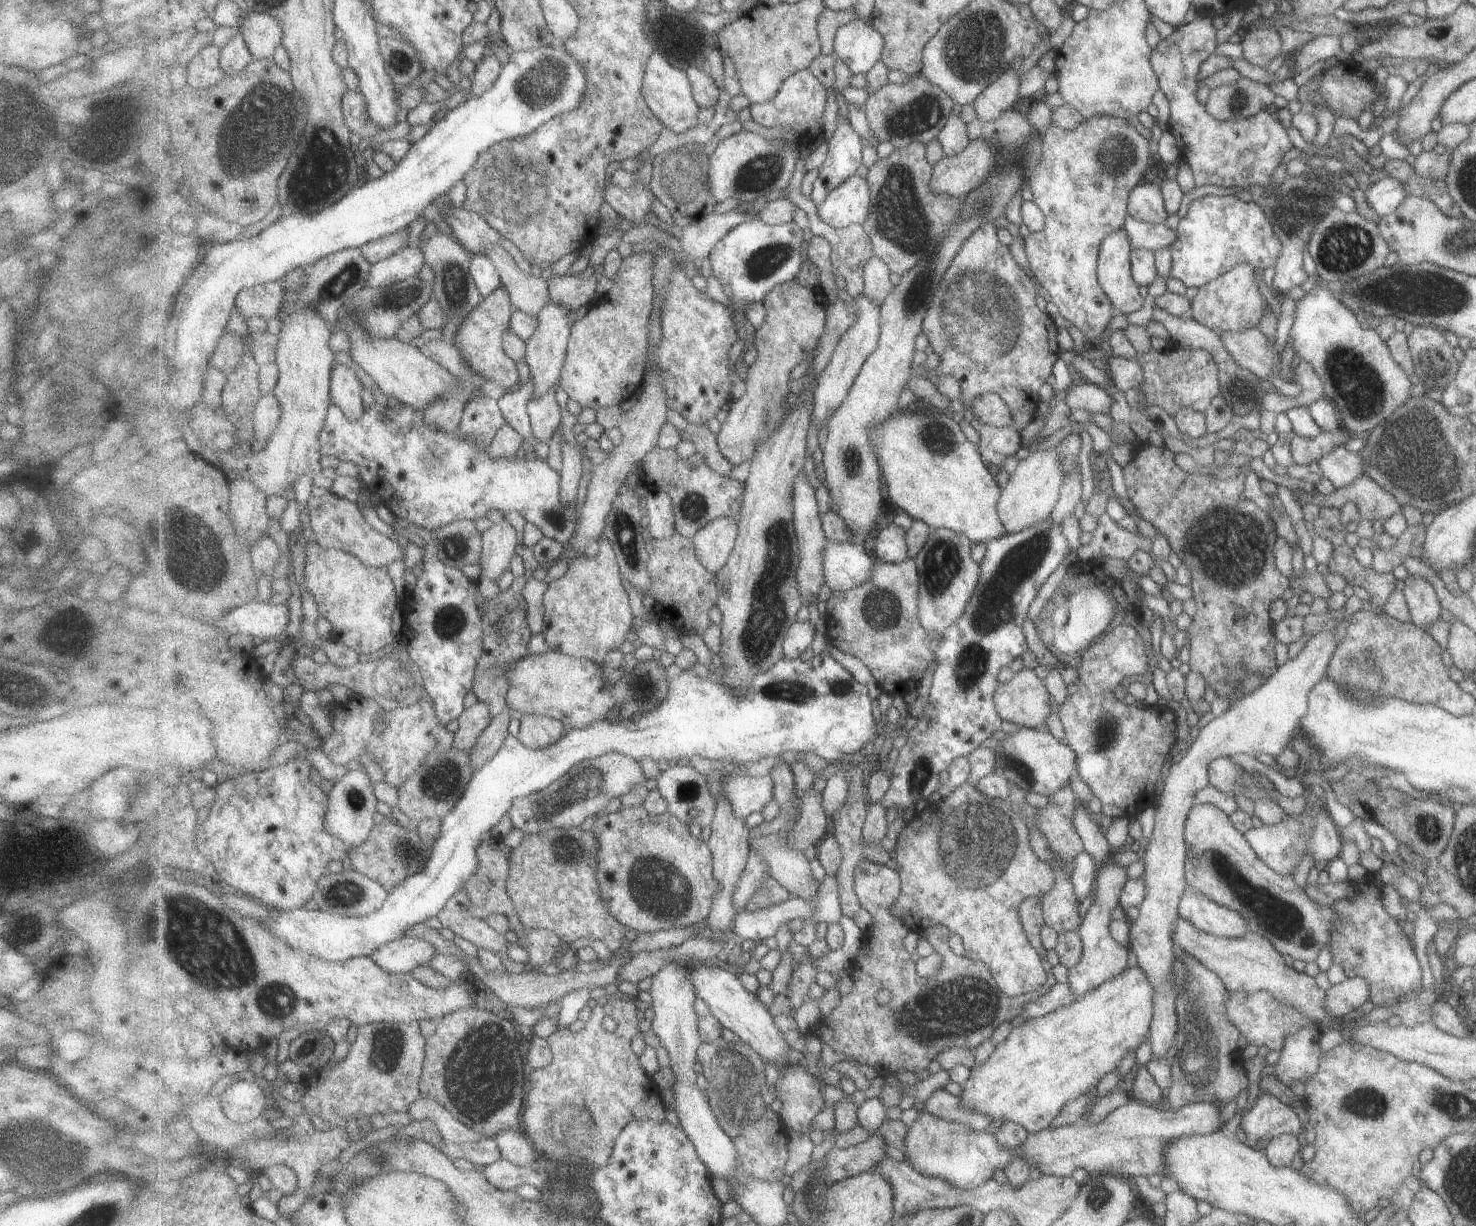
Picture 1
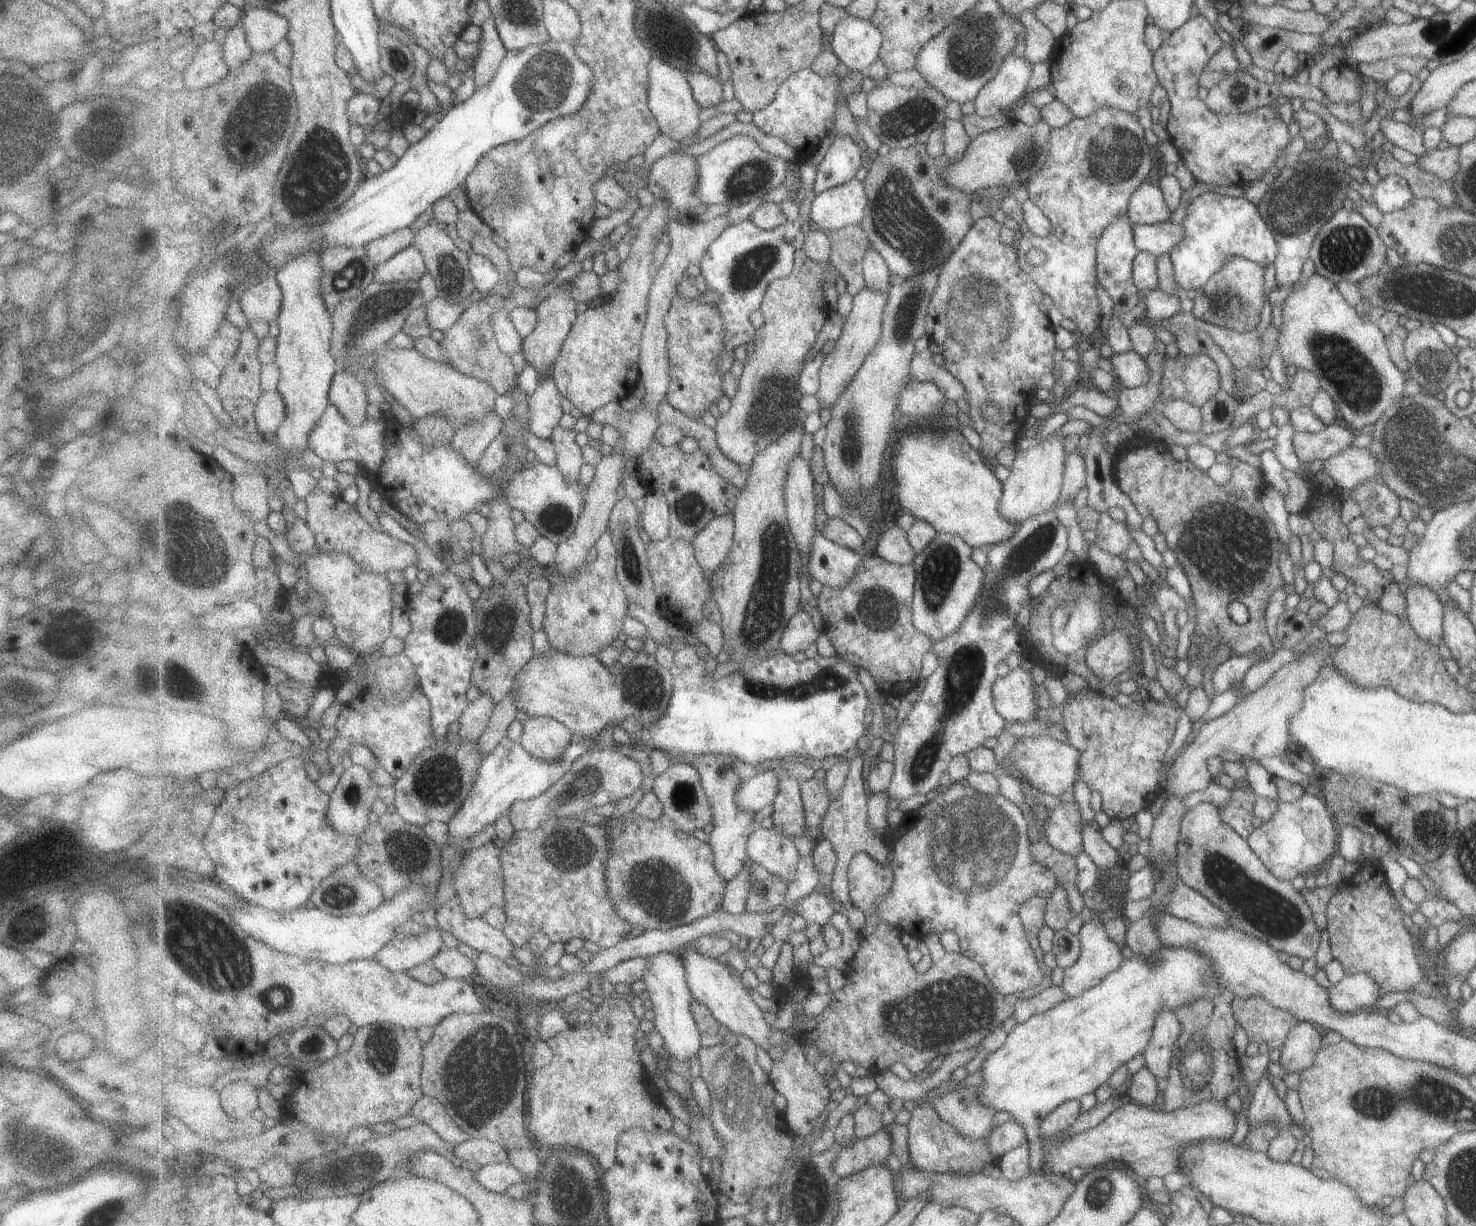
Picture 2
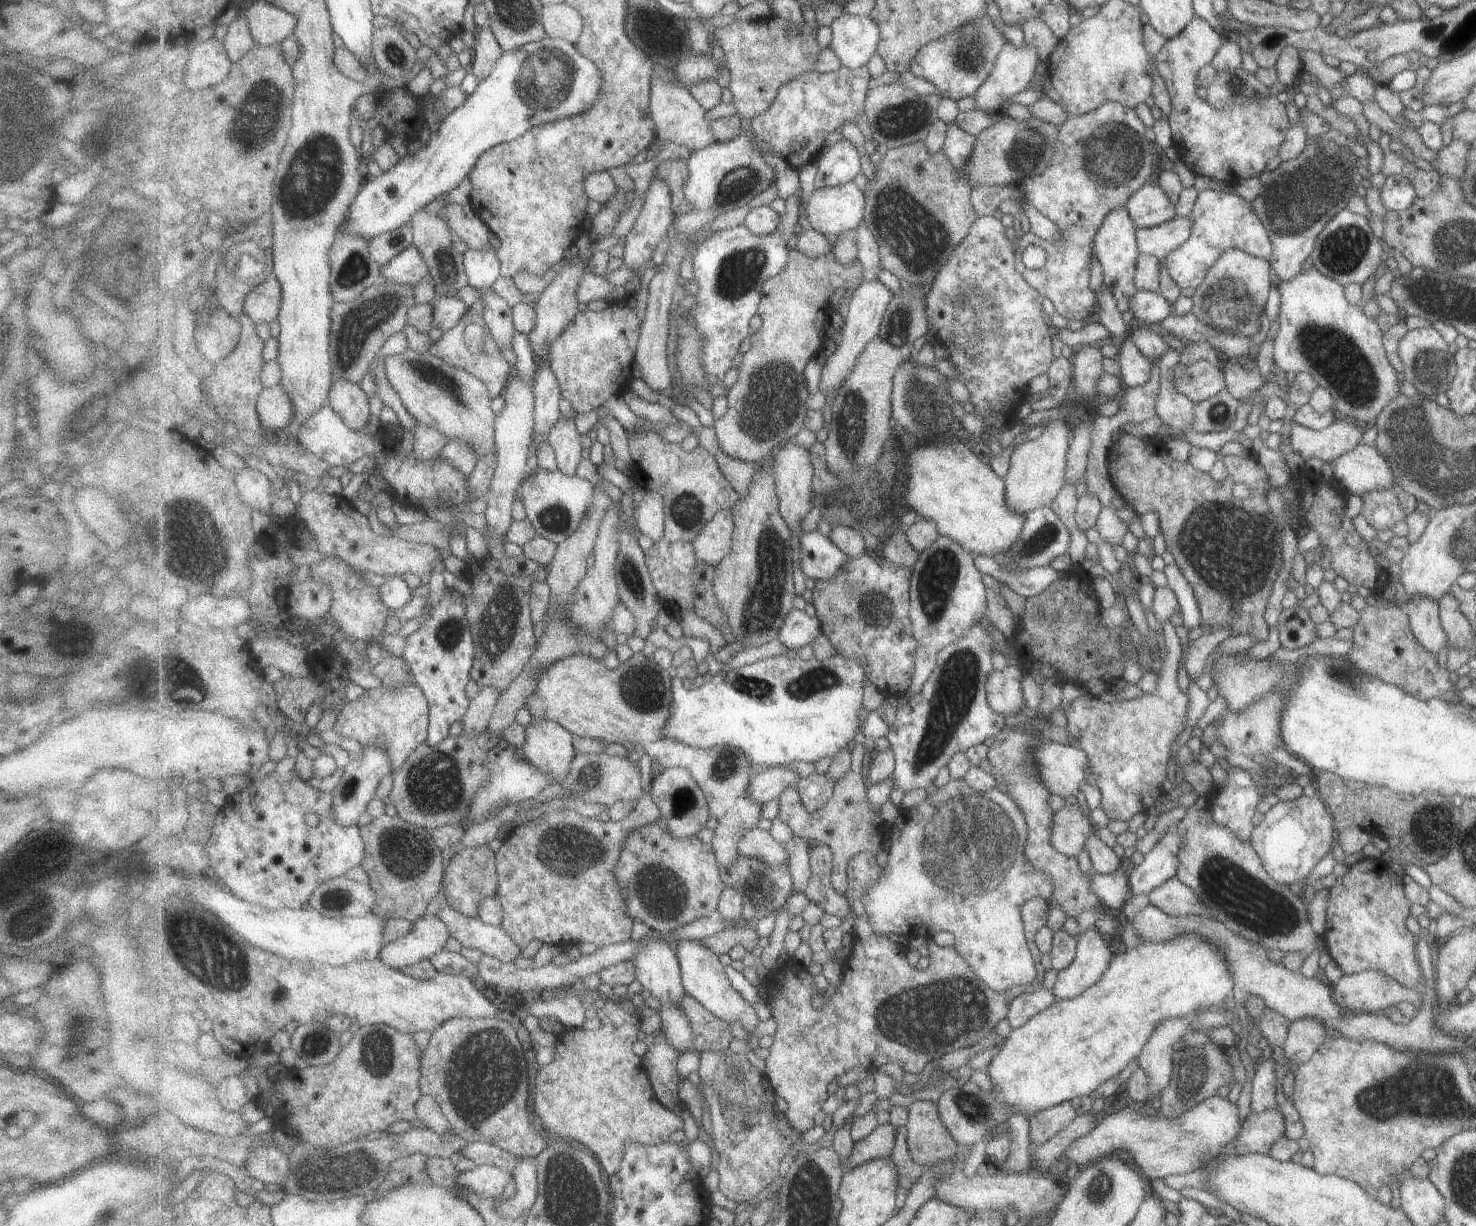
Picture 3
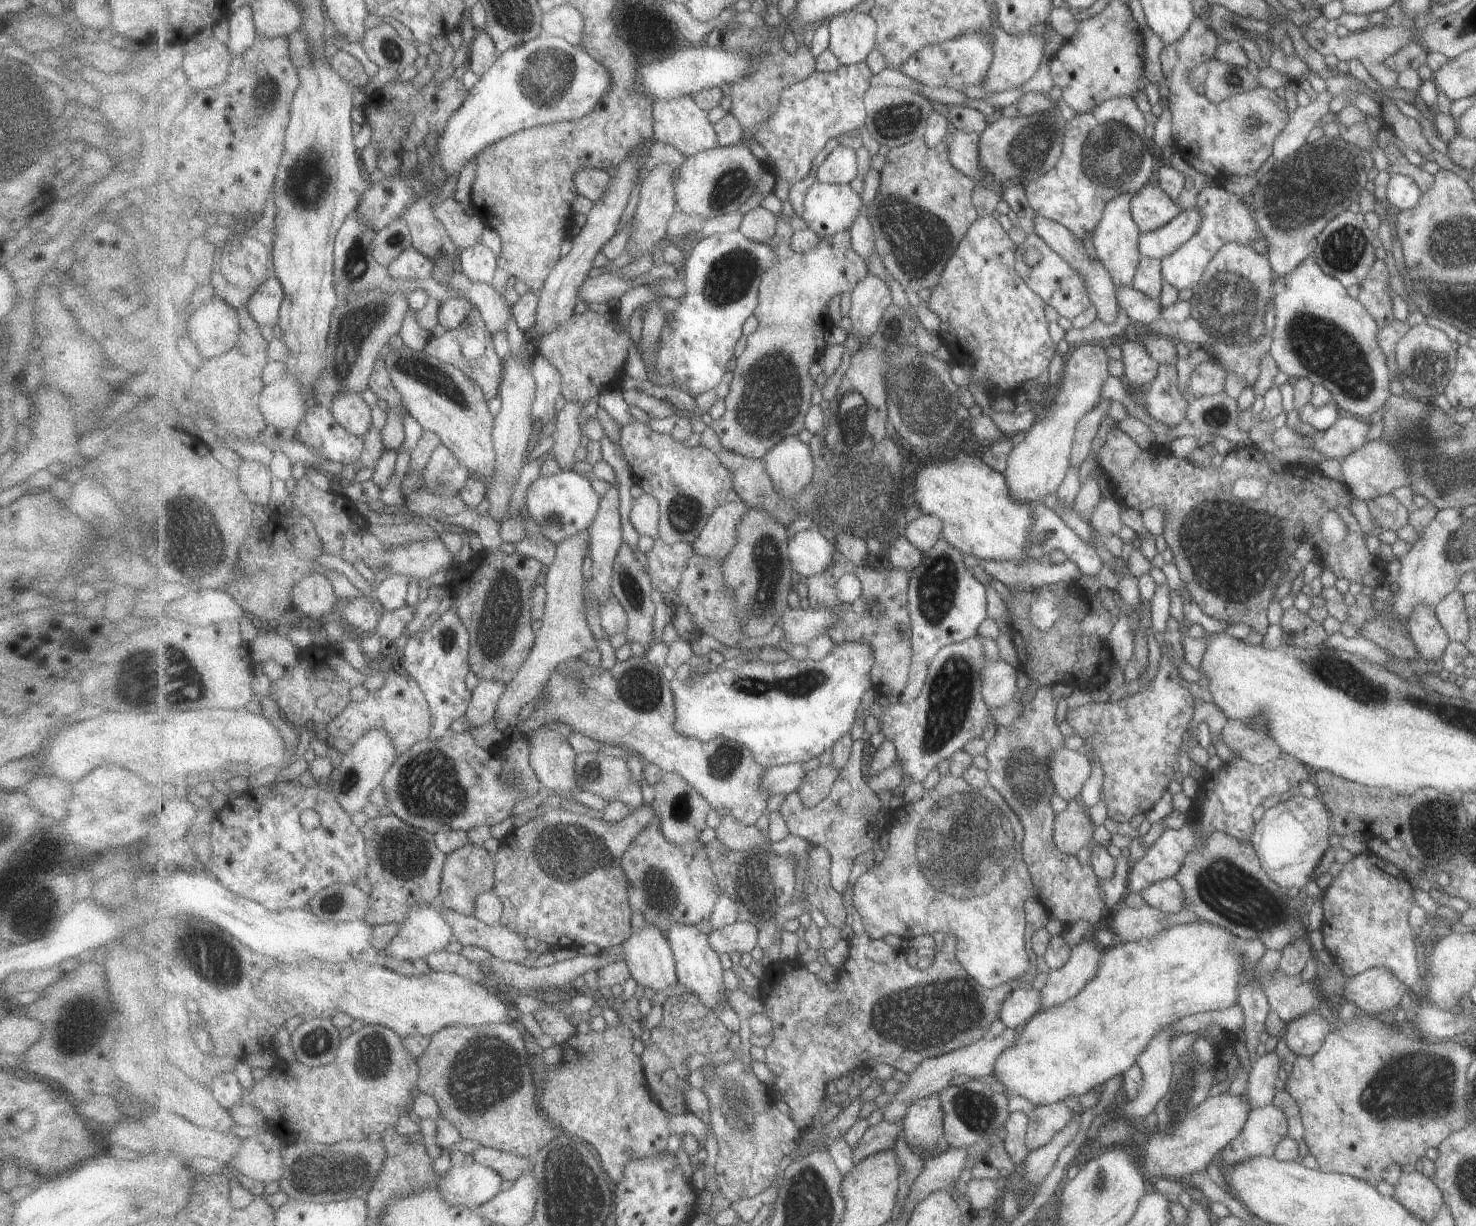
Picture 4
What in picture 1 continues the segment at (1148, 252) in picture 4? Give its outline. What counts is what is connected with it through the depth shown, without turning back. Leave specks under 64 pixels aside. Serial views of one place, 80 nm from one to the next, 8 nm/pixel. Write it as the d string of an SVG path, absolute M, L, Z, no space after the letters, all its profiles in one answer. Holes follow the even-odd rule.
M1127 215L1121 228L1132 249L1152 250L1168 247L1175 240L1174 229L1162 223L1146 223Z

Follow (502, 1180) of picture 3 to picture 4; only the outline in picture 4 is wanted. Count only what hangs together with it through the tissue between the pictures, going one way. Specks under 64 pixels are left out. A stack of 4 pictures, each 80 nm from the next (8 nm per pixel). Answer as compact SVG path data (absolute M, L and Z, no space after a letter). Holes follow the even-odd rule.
M462 1162L451 1166L437 1189L450 1205L476 1208L502 1191L503 1179L496 1170L482 1164Z

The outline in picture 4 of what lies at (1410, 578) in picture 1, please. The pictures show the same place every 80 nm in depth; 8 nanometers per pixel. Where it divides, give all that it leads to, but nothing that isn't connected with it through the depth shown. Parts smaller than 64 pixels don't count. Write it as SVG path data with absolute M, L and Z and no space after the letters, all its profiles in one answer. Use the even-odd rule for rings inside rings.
M1417 605L1411 609L1406 628L1419 656L1428 661L1435 662L1449 642L1434 610L1427 605Z

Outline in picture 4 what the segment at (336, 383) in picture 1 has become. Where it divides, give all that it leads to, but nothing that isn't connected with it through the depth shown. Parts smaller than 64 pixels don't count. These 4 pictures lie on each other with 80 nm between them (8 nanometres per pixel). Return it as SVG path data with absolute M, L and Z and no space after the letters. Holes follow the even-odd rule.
M343 391L335 395L329 409L337 422L341 423L349 432L363 435L370 429L372 405L363 400L361 393Z

